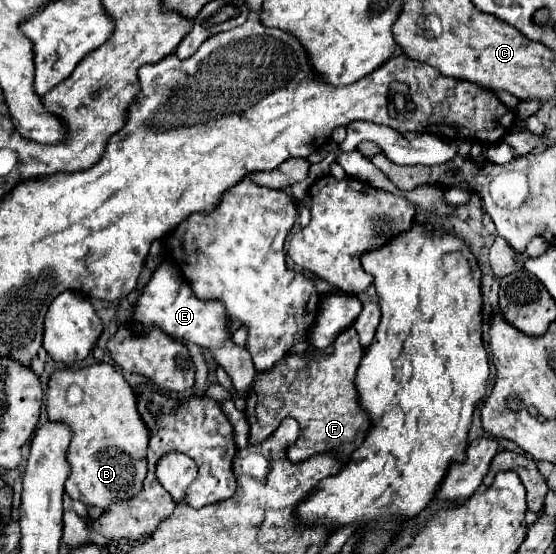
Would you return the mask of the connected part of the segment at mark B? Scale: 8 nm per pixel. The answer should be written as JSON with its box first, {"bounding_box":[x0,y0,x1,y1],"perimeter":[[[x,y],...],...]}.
{"bounding_box":[47,364,149,510],"perimeter":[[[93,364],[81,370],[57,370],[49,380],[47,414],[49,420],[61,420],[73,430],[67,452],[71,476],[65,482],[65,492],[73,500],[109,510],[113,504],[127,502],[141,492],[149,430],[137,412],[133,388],[115,366]]]}

